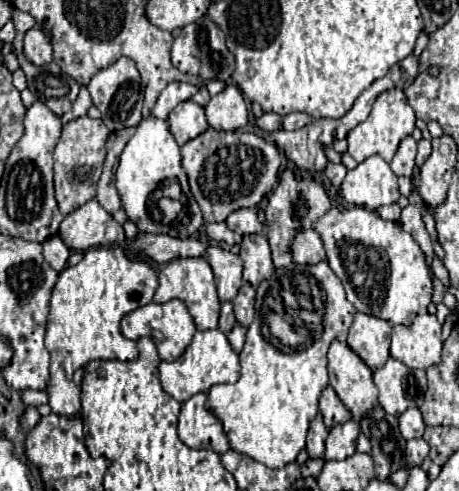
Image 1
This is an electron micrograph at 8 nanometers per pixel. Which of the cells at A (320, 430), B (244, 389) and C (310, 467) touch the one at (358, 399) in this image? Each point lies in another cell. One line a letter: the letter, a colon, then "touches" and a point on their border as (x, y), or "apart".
A: apart
B: touches (326, 357)
C: apart

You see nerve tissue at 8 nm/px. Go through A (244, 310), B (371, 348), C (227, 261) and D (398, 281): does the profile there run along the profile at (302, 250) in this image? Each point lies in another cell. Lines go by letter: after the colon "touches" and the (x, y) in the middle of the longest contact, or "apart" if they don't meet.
A: apart
B: apart
C: apart
D: touches (321, 241)

